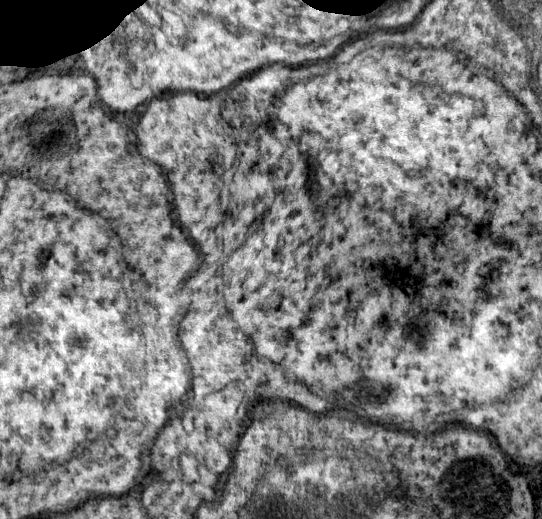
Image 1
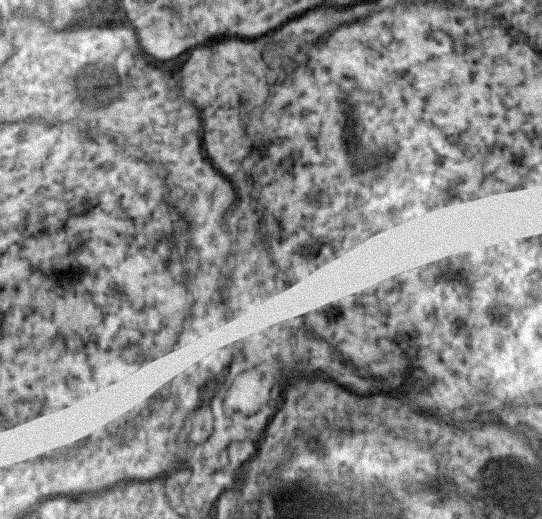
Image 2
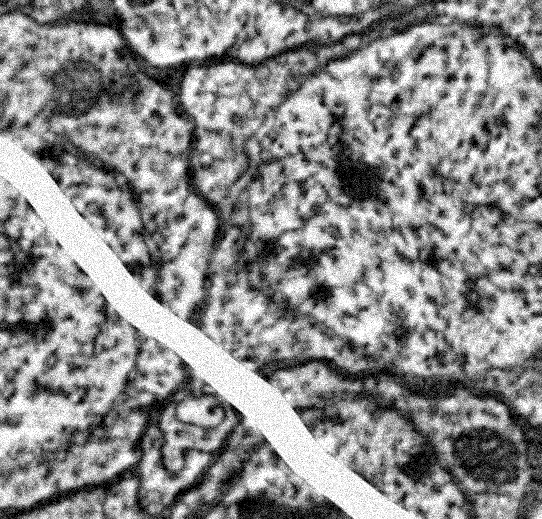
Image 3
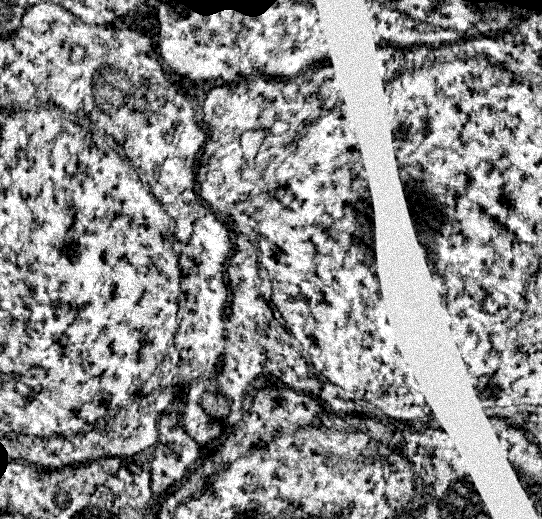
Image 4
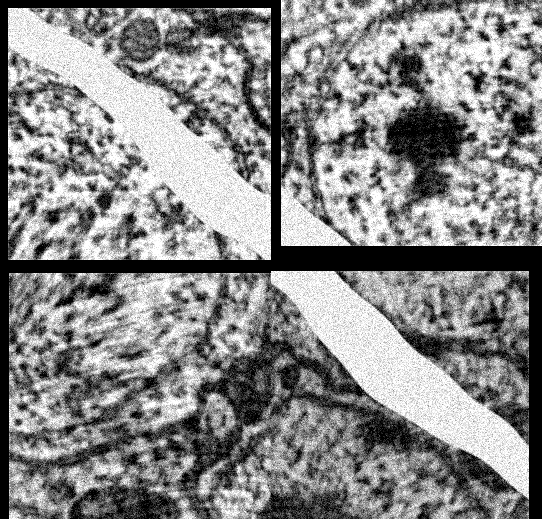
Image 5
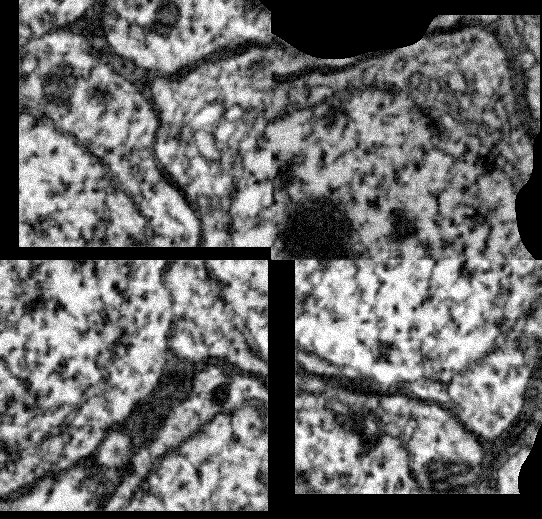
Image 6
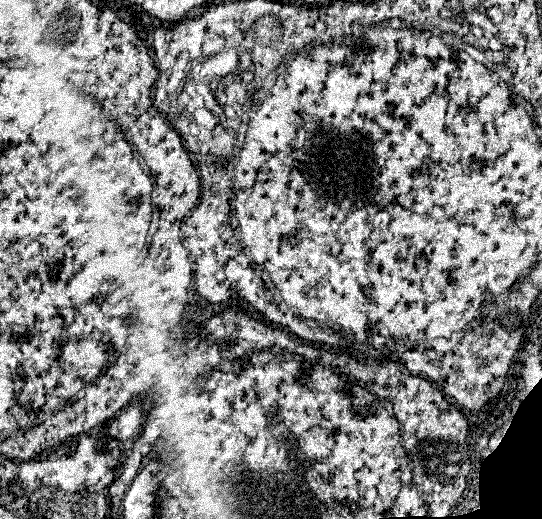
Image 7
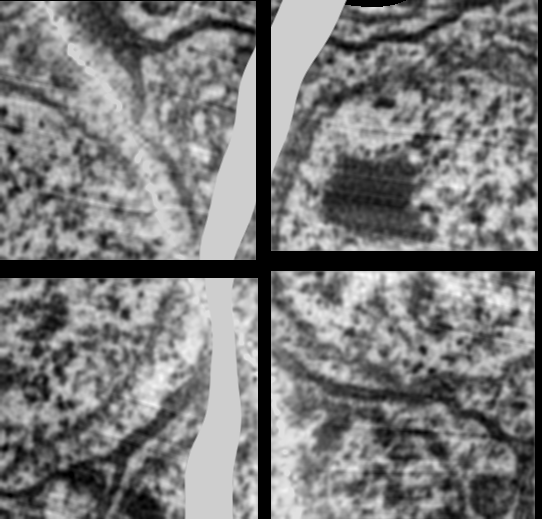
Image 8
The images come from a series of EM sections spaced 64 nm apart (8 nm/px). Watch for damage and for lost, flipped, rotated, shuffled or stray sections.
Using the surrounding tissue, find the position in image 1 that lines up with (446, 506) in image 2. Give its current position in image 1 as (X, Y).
(411, 513)

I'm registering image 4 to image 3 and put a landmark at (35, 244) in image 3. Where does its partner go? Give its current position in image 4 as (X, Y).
(85, 217)

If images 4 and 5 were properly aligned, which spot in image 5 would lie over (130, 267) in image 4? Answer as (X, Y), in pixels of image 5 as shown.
(159, 227)

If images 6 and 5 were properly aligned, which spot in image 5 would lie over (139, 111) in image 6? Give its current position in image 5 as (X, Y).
(226, 55)

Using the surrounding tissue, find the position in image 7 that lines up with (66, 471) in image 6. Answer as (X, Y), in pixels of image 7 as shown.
(84, 433)

